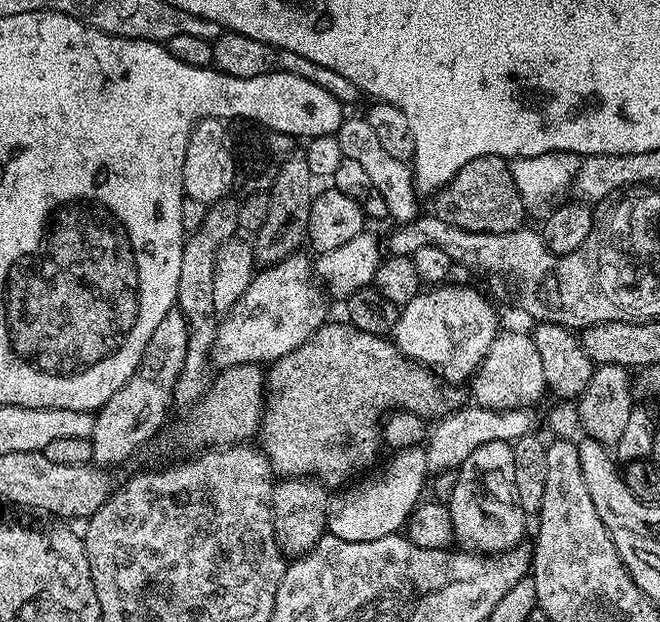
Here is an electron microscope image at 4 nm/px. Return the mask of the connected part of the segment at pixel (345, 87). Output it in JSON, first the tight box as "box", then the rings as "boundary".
{"box":[212,31,362,106],"boundary":[[[221,31],[215,39],[212,49],[214,50],[212,62],[216,71],[225,72],[234,78],[254,78],[255,76],[265,76],[271,72],[289,72],[322,86],[322,90],[330,90],[330,94],[334,94],[334,98],[338,98],[340,103],[345,106],[351,106],[356,99],[361,99],[362,96],[354,86],[354,82],[342,78],[342,74],[338,74],[338,70],[329,70],[327,66],[318,66],[314,62],[310,62],[310,58],[302,58],[302,54],[294,54],[294,50],[275,48],[266,42],[246,38],[237,32]]]}

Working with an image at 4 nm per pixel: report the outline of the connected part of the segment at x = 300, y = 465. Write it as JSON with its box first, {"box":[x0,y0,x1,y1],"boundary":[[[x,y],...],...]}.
{"box":[258,322,462,490],"boundary":[[[325,322],[309,340],[298,346],[298,350],[290,350],[290,354],[271,361],[266,372],[258,447],[267,456],[277,477],[307,476],[319,480],[329,490],[336,490],[355,481],[377,463],[385,414],[403,410],[425,418],[439,418],[456,411],[462,400],[459,387],[441,382],[423,364],[413,364],[396,349],[391,339],[366,334],[347,322],[332,323]]]}

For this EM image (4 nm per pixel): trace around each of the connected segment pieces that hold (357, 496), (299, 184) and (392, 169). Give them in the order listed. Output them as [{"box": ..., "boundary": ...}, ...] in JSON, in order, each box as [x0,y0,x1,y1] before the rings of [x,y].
[{"box":[327,446,430,542],"boundary":[[[417,446],[393,451],[391,455],[392,457],[384,465],[381,463],[375,470],[369,471],[363,478],[349,483],[347,487],[337,491],[329,499],[327,535],[337,536],[346,542],[374,542],[374,538],[397,535],[407,525],[410,514],[416,509],[416,505],[421,503],[423,496],[420,495],[426,492],[426,483],[430,478],[426,454],[423,447]]]},{"box":[254,151,314,266],"boundary":[[[293,151],[292,157],[282,162],[278,178],[270,189],[270,211],[262,230],[254,234],[254,255],[261,265],[267,266],[282,262],[288,256],[295,256],[305,247],[310,226],[310,206],[314,195],[314,178],[310,166],[306,166],[303,151]]]},{"box":[335,115,418,222],"boundary":[[[349,115],[344,119],[340,129],[336,131],[335,138],[344,158],[350,162],[358,162],[358,166],[362,166],[362,170],[366,170],[370,182],[374,182],[374,190],[378,190],[378,194],[382,194],[382,198],[386,202],[388,216],[391,219],[394,218],[393,221],[396,222],[415,220],[418,215],[418,209],[416,209],[418,193],[416,177],[409,161],[399,160],[390,155],[382,146],[382,142],[378,139],[376,131],[370,126],[370,122],[363,115]]]}]

